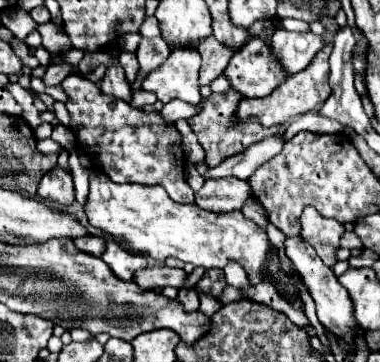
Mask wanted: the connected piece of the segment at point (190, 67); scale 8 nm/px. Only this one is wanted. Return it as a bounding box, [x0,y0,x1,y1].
[143,49,201,105]

